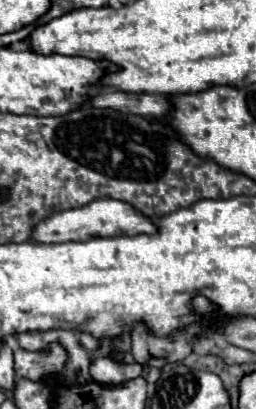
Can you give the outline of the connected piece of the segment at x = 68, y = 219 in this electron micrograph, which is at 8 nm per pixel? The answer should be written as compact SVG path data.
M98 198L90 202L88 206L76 208L76 210L64 210L58 212L46 220L42 220L34 228L34 240L36 242L80 242L88 238L108 238L108 234L152 234L156 226L152 226L152 218L140 214L134 206L128 206L128 202L120 202L114 198Z

